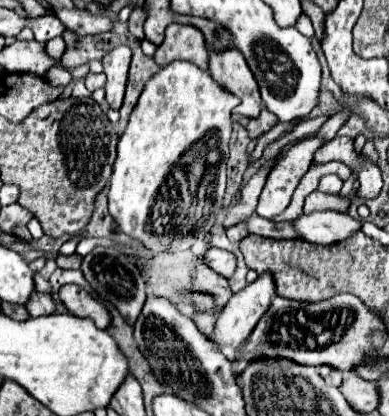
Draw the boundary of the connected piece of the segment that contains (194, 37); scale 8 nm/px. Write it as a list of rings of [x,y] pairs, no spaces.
[[[172,24],[166,28],[166,38],[158,46],[154,60],[158,66],[168,66],[174,60],[194,62],[200,70],[208,70],[208,50],[204,36],[194,26]]]

